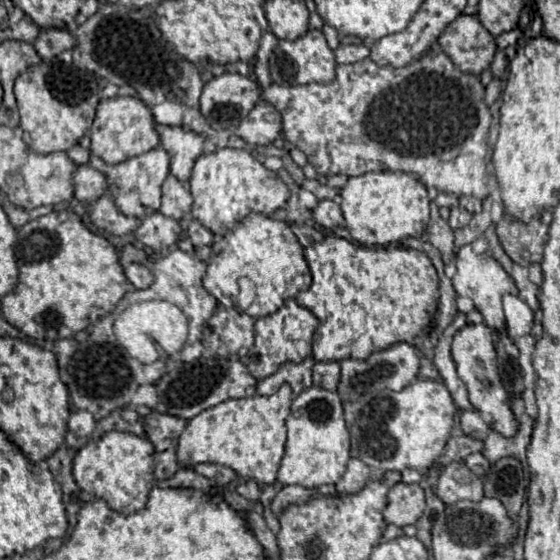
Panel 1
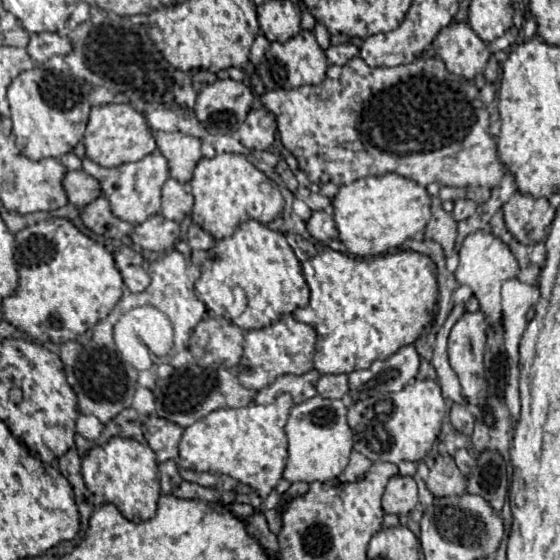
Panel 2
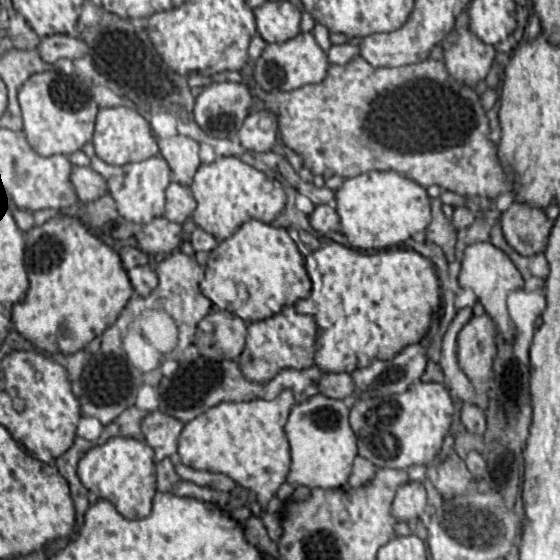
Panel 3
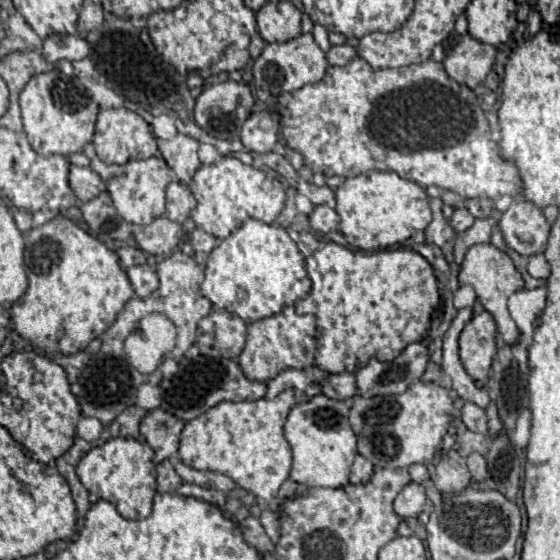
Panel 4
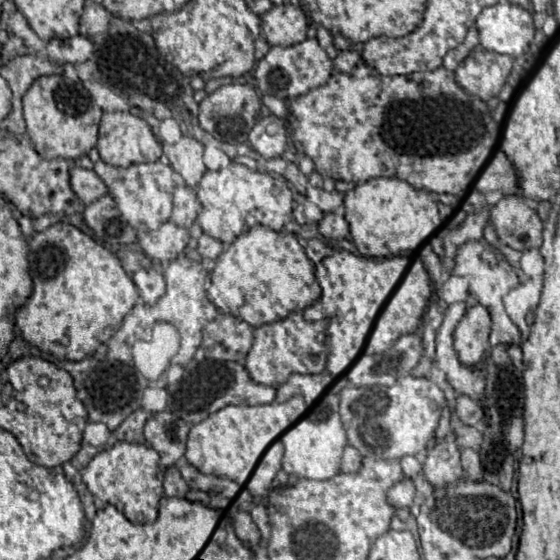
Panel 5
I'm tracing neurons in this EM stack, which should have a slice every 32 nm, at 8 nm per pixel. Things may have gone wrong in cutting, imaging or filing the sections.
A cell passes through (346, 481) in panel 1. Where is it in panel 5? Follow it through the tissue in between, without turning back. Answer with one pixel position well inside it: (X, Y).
(352, 461)

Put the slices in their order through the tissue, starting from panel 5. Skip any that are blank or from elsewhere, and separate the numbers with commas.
5, 4, 3, 2, 1

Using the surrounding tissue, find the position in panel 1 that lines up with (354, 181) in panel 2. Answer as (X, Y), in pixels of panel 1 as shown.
(362, 174)

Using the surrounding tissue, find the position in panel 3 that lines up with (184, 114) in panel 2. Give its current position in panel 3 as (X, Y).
(183, 118)

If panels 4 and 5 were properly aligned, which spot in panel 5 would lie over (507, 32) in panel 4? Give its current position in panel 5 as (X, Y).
(522, 43)

